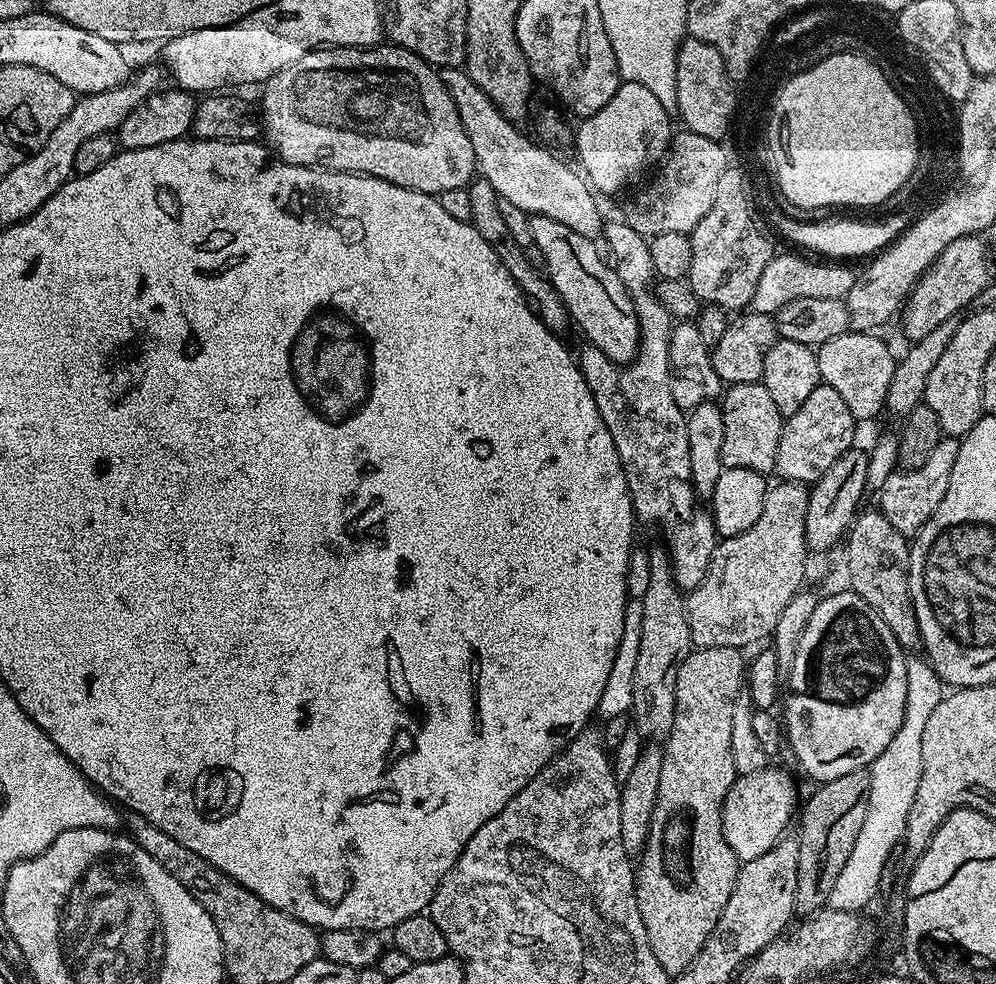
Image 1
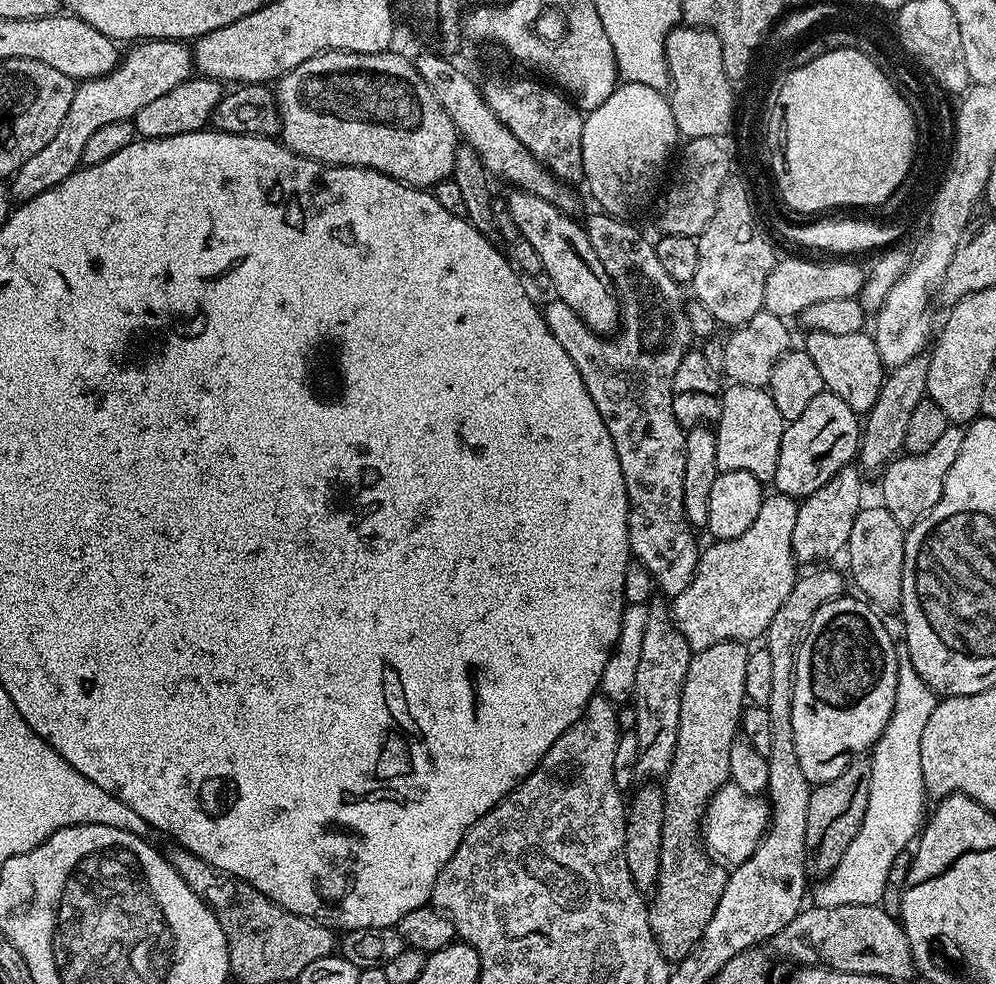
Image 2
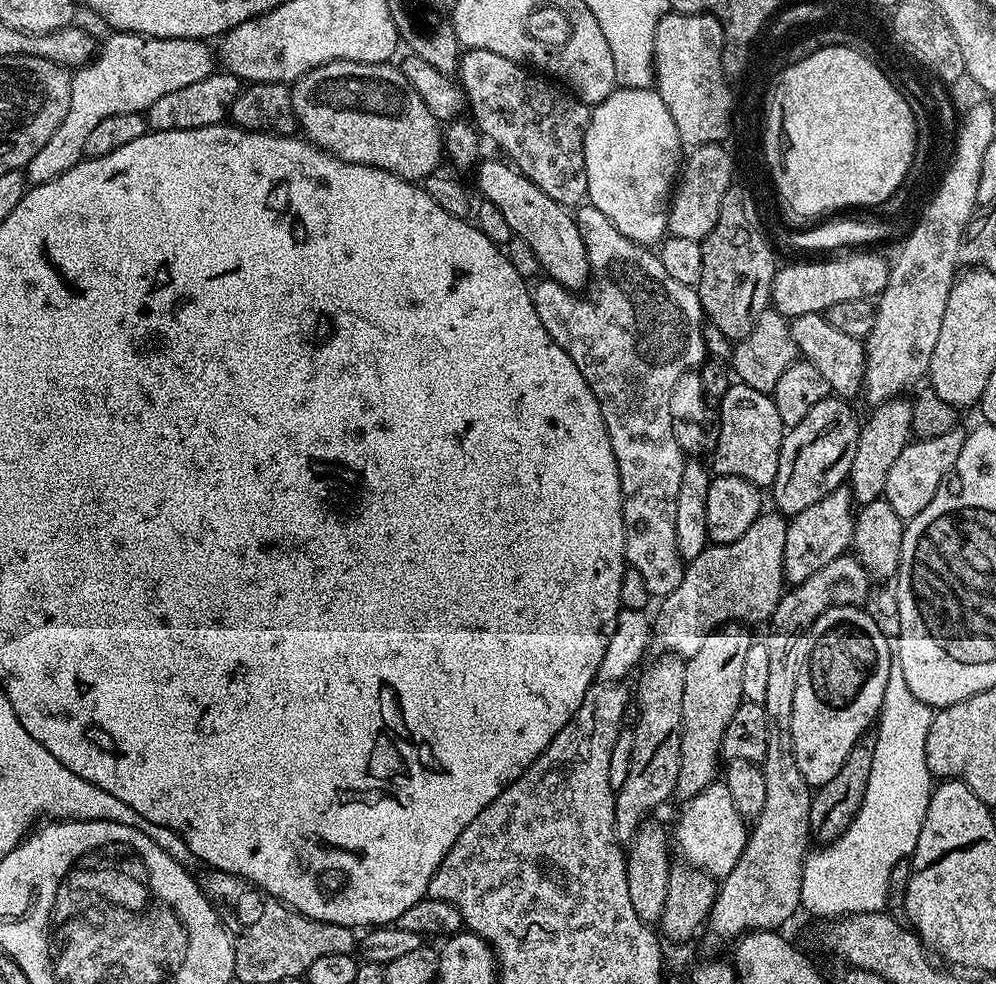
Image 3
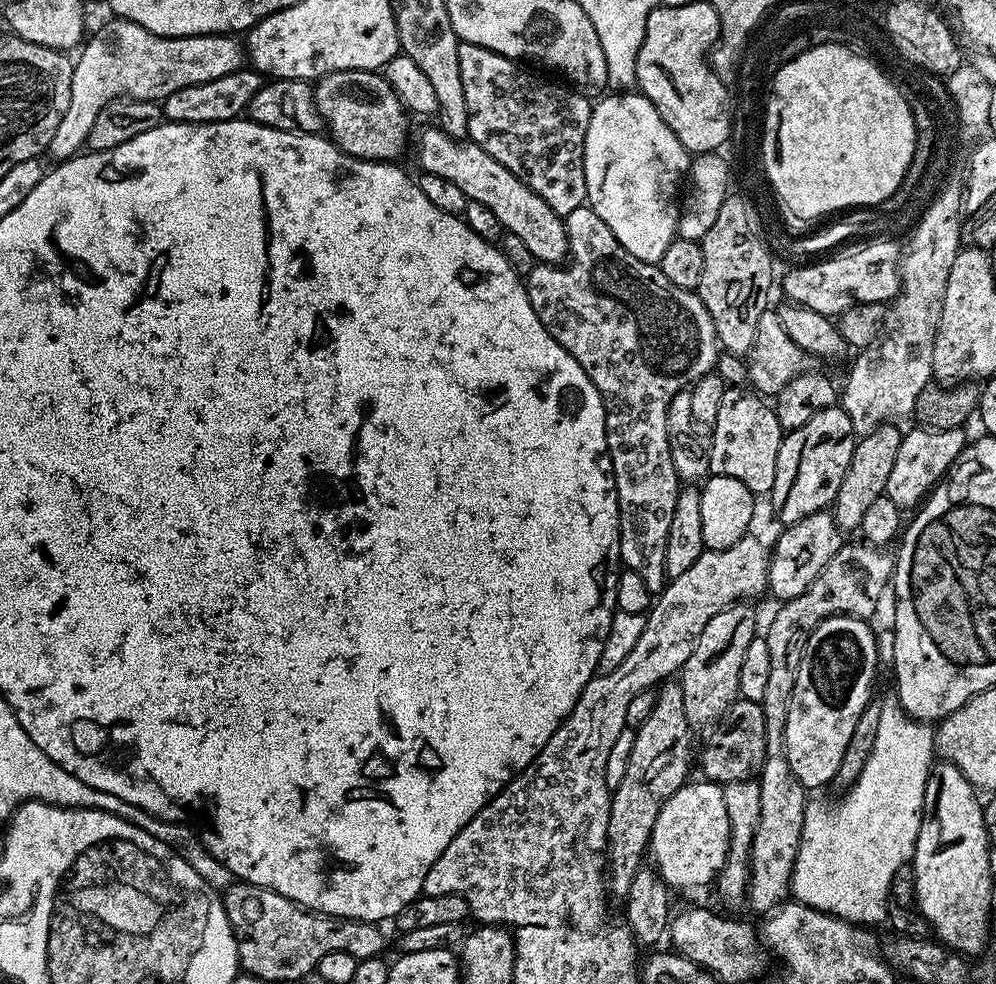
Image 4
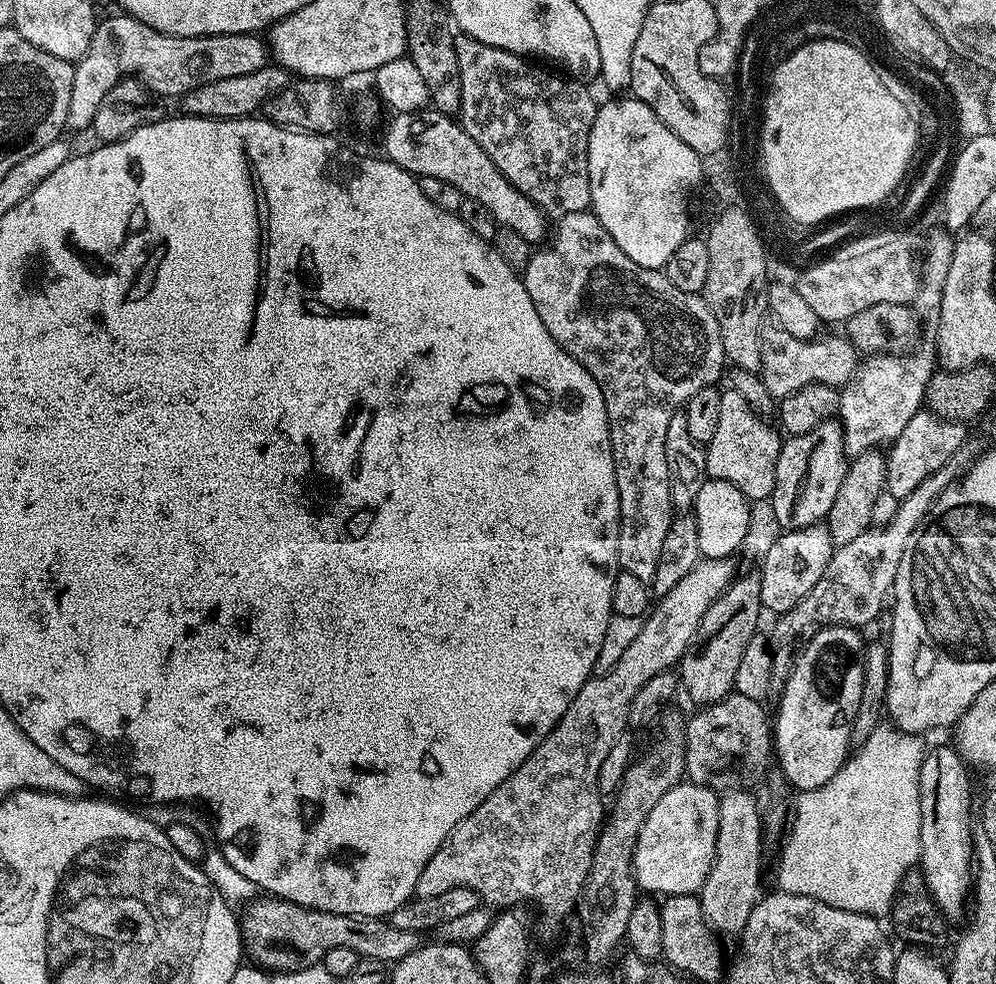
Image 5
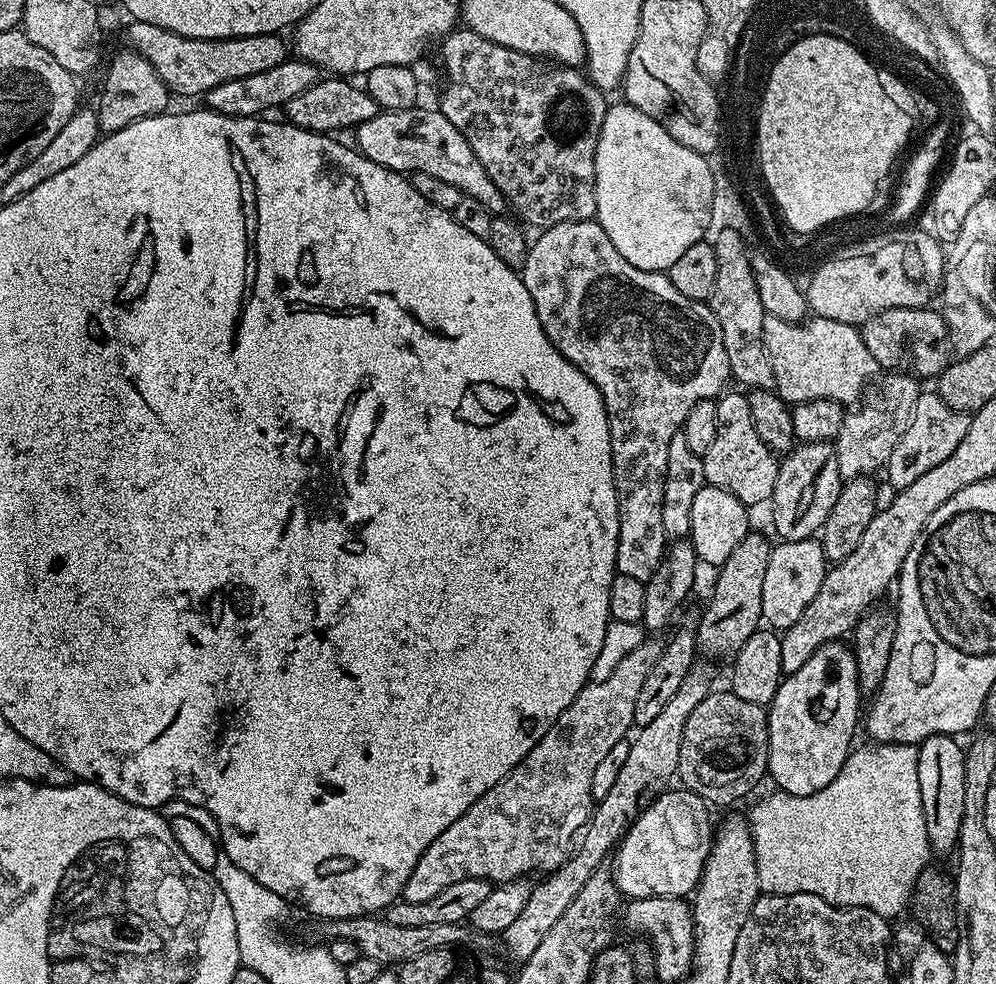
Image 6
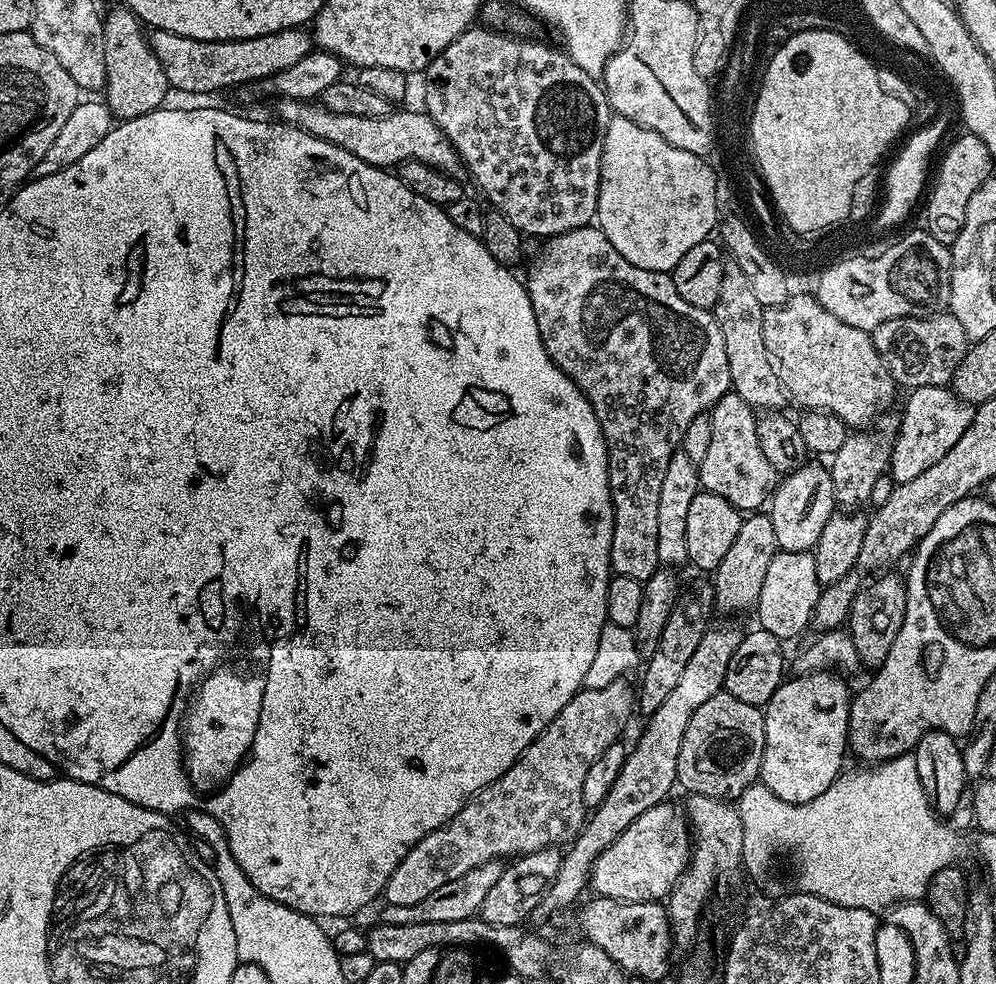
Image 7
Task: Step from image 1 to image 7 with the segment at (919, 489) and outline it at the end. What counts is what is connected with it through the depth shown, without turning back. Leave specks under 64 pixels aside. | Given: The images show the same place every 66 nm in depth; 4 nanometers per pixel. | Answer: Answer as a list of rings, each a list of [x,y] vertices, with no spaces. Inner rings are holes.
[[[922,386],[911,389],[907,395],[904,417],[900,420],[900,437],[891,441],[890,475],[897,484],[918,478],[918,474],[923,474],[934,466],[934,462],[939,462],[954,446],[954,442],[966,434],[974,411],[973,405],[958,398],[948,386]]]

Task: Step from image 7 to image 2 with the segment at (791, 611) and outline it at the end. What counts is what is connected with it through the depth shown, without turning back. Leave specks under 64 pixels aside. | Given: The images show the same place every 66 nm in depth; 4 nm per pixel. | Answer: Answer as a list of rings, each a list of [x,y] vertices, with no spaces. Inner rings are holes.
[[[859,467],[843,468],[838,470],[838,474],[834,474],[834,478],[830,478],[830,482],[826,482],[826,486],[822,486],[822,490],[814,490],[814,494],[799,501],[798,522],[794,522],[792,543],[797,565],[816,566],[831,561],[828,560],[831,556],[836,556],[839,552],[841,555],[845,551],[854,518],[862,507],[860,499],[864,496],[863,478],[865,479]]]

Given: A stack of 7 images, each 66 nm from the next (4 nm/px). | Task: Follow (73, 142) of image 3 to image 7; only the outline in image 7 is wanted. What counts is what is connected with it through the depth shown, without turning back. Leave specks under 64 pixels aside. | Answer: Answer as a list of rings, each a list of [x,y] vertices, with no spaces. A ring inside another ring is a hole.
[[[303,27],[262,34],[249,40],[199,40],[158,28],[150,39],[158,62],[162,62],[162,70],[166,70],[169,85],[180,92],[216,92],[235,84],[251,85],[278,74],[278,70],[294,66],[294,62],[302,62],[314,48],[313,37]]]

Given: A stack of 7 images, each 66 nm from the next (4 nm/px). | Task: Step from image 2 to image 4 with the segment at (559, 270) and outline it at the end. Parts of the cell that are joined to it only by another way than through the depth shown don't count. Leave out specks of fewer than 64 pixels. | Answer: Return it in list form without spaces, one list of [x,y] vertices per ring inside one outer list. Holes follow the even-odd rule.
[[[439,126],[424,128],[417,136],[415,133],[414,148],[415,144],[416,160],[420,163],[418,166],[420,172],[429,172],[438,174],[441,178],[447,178],[450,182],[457,184],[462,189],[462,194],[466,194],[469,200],[482,202],[482,206],[494,210],[494,218],[498,218],[501,229],[522,238],[522,242],[526,242],[526,247],[530,249],[530,254],[534,254],[534,258],[539,263],[560,264],[567,261],[568,235],[564,229],[564,217],[554,210],[550,210],[550,206],[546,206],[546,202],[542,202],[542,198],[538,198],[538,194],[534,194],[534,190],[530,190],[530,186],[526,186],[526,182],[522,182],[522,178],[510,174],[510,170],[506,170],[506,166],[502,166],[502,162],[498,162],[498,158],[486,154],[486,150],[482,150],[482,146],[472,143],[469,139],[455,140],[448,137]]]

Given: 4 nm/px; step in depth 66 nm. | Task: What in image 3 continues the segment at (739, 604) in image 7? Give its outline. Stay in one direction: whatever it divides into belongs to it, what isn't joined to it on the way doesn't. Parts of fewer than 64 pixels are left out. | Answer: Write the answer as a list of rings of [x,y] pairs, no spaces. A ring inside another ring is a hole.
[[[720,626],[715,632],[710,633],[702,642],[698,654],[687,657],[684,669],[686,682],[682,689],[682,734],[680,745],[680,765],[678,766],[678,782],[675,795],[680,798],[696,796],[706,786],[710,786],[717,779],[722,768],[720,743],[726,734],[726,726],[730,726],[730,718],[734,718],[734,710],[744,700],[742,694],[742,662],[746,653],[754,642],[754,636],[747,632],[744,626]]]

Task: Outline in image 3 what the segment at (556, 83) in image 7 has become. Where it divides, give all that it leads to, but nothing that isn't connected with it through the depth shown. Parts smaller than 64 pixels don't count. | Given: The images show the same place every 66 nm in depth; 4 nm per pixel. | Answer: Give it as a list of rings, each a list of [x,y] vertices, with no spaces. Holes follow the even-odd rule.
[[[469,48],[461,55],[458,69],[458,84],[466,97],[466,104],[472,107],[471,119],[485,141],[497,144],[503,155],[517,168],[542,194],[554,198],[572,210],[585,203],[588,195],[586,182],[586,162],[584,161],[584,135],[588,129],[589,105],[583,104],[563,87],[528,71],[523,65],[514,63],[490,50]]]

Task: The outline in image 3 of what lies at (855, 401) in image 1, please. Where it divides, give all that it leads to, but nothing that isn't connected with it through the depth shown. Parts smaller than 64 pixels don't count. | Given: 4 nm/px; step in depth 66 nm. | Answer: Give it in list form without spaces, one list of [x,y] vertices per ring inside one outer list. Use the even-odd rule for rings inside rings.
[[[818,312],[791,317],[788,329],[796,343],[797,353],[822,373],[822,378],[826,378],[829,389],[837,397],[853,398],[852,396],[861,395],[864,386],[863,339],[842,334],[841,330],[836,330],[831,322]]]

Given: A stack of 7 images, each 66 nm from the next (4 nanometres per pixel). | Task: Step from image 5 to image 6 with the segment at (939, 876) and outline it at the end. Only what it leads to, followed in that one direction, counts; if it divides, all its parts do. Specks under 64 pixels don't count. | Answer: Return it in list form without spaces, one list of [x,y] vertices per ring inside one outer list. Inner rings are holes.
[[[939,734],[919,744],[918,786],[922,794],[922,814],[926,818],[926,834],[932,843],[933,853],[951,853],[956,846],[958,830],[962,826],[962,810],[966,802],[965,749],[961,741]]]

